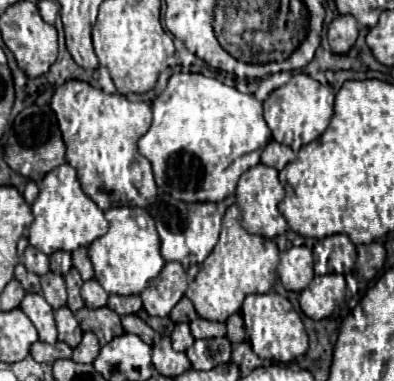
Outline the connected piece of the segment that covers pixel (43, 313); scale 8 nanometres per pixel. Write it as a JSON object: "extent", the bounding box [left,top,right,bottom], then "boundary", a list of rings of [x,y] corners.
{"extent":[20,293,56,343],"boundary":[[[28,293],[20,309],[28,315],[28,319],[38,329],[40,341],[44,343],[56,343],[56,323],[54,323],[54,309],[46,303],[46,299],[40,293]]]}

